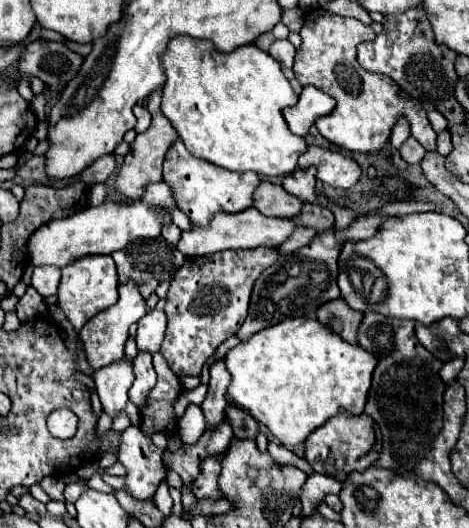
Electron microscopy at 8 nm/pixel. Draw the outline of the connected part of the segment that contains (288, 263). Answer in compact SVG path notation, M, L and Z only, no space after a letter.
M359 216L343 230L325 230L317 234L311 244L291 252L289 256L283 256L279 266L273 264L271 268L267 268L253 286L249 316L241 324L241 328L235 332L235 336L241 342L245 342L255 332L275 326L281 320L299 318L299 316L315 318L315 312L321 304L341 296L337 288L337 268L333 268L333 260L337 260L339 248L347 240L365 240L379 228L379 224L383 224L383 220L385 216Z

